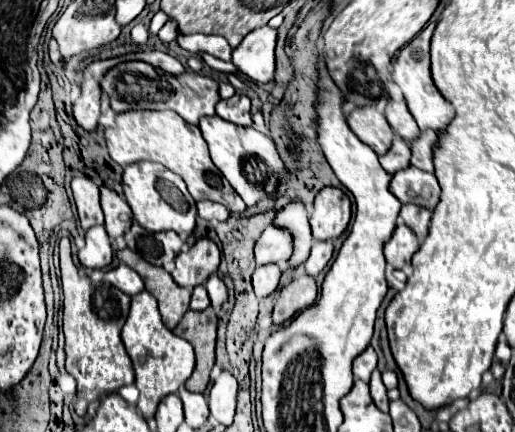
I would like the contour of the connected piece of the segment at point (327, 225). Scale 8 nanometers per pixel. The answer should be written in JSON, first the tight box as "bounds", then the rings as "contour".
{"bounds":[310,188,350,240],"contour":[[[322,188],[314,200],[314,212],[310,216],[312,236],[316,240],[338,238],[350,222],[350,200],[338,188]]]}

